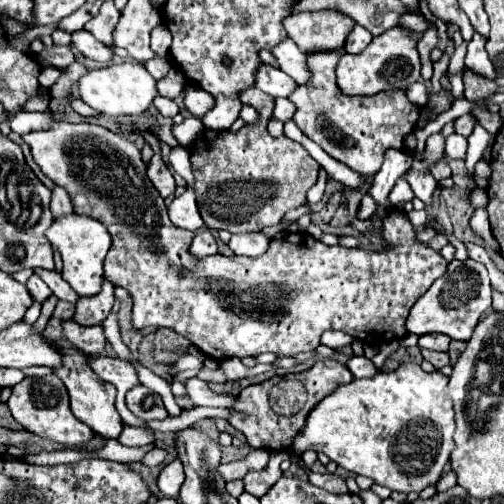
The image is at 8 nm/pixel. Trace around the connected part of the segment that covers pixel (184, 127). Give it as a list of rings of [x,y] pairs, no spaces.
[[[186,118],[182,124],[172,126],[172,134],[180,146],[190,146],[202,130],[204,130],[204,124],[200,118]]]

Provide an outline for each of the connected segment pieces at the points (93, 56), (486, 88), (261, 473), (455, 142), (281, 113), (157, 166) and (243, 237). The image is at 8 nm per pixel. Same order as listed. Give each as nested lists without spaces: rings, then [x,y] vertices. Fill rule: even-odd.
[[[76,30],[72,32],[72,46],[84,54],[90,60],[98,60],[98,62],[108,62],[112,60],[114,52],[110,48],[106,48],[102,42],[98,42],[90,32],[84,30]]]
[[[470,68],[464,70],[464,94],[468,100],[480,100],[480,98],[488,98],[496,92],[496,84],[480,74],[474,74]]]
[[[272,452],[266,468],[262,468],[262,470],[250,470],[250,472],[244,476],[246,492],[254,494],[256,498],[264,496],[264,492],[270,490],[270,488],[276,484],[276,480],[280,480],[280,476],[282,476],[280,462],[286,460],[286,458],[288,458],[286,452]]]
[[[452,136],[450,140],[446,140],[444,156],[448,156],[448,158],[464,158],[464,156],[466,156],[466,148],[468,148],[466,138],[462,138],[462,136]]]
[[[274,98],[274,112],[272,118],[280,122],[288,122],[294,114],[294,104],[288,98]]]
[[[154,146],[154,152],[156,152],[156,156],[154,156],[152,162],[148,164],[148,178],[152,180],[152,184],[156,186],[156,190],[160,192],[160,196],[166,198],[166,196],[174,194],[174,188],[176,188],[174,176],[172,176],[172,172],[168,170],[168,166],[162,162],[162,158],[160,158],[160,148],[158,148],[158,146]]]
[[[234,234],[228,242],[234,254],[240,256],[262,256],[270,248],[270,238],[264,234]]]

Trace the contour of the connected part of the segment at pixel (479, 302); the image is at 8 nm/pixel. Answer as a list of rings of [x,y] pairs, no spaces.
[[[452,260],[444,272],[430,288],[424,292],[418,302],[410,308],[410,316],[406,322],[406,330],[412,334],[446,334],[456,340],[470,340],[476,324],[482,320],[486,310],[492,306],[492,288],[488,280],[488,272],[480,262],[474,260]]]

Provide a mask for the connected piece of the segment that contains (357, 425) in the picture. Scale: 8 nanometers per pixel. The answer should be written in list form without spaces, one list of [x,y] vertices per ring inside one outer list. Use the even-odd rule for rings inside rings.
[[[404,362],[394,372],[378,372],[372,378],[354,378],[312,408],[304,428],[292,438],[286,452],[292,456],[300,456],[306,450],[324,452],[344,470],[368,476],[380,486],[404,494],[422,492],[426,486],[434,486],[440,480],[450,452],[454,450],[454,408],[444,394],[446,384],[448,376],[438,370],[428,374],[414,362]]]

